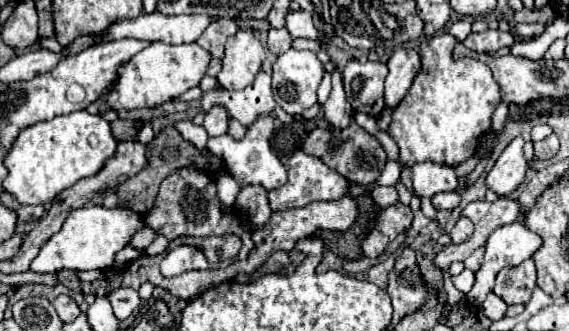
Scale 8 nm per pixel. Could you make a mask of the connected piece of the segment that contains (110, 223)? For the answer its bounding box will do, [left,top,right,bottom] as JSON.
[31,205,143,273]

